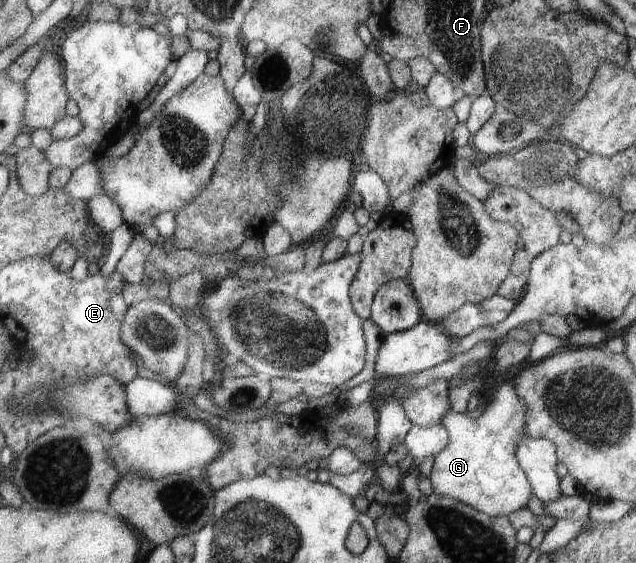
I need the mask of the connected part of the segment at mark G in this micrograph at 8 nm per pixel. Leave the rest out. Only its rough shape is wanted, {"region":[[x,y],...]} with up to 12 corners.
{"region":[[512,378],[481,416],[451,411],[434,493],[490,516],[534,491],[517,456],[527,405]]}

